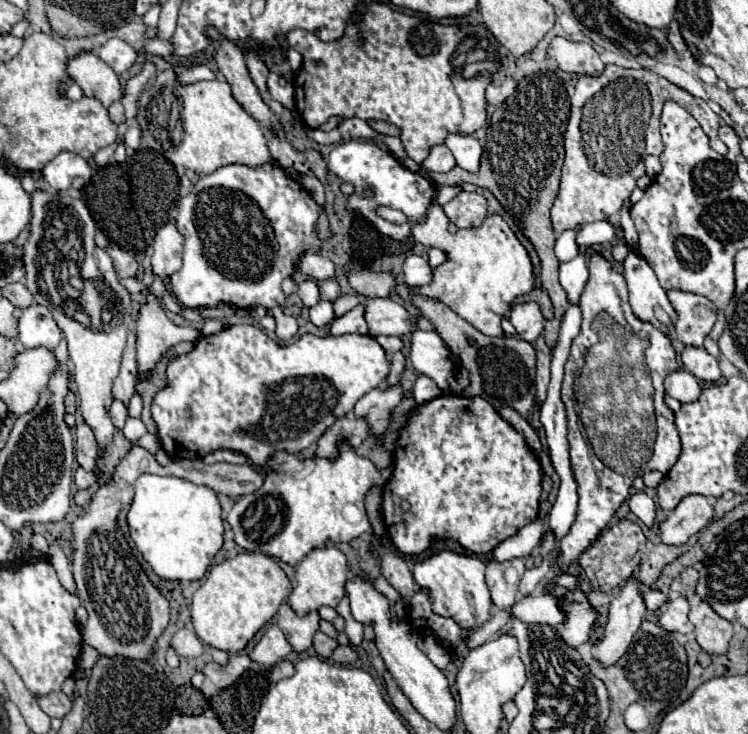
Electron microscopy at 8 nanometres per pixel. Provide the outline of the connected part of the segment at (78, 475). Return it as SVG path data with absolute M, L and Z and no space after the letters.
M77 468L77 472L75 472L75 484L77 484L79 490L85 490L85 488L95 484L95 476L91 472L83 470L83 468Z

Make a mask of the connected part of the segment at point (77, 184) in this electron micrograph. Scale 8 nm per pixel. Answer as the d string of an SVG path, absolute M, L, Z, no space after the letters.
M67 150L59 152L59 156L55 156L43 168L43 178L55 190L83 188L91 176L93 176L93 166L79 154Z

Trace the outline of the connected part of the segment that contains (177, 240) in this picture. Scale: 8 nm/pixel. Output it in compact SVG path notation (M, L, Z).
M167 222L157 230L153 250L153 274L157 274L159 278L167 278L181 268L183 236L173 222Z

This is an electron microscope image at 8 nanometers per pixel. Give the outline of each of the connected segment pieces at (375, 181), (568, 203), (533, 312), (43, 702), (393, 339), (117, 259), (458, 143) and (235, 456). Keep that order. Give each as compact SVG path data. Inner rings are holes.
M349 140L343 144L337 144L327 160L329 172L339 176L343 182L351 182L355 186L355 192L347 198L347 210L355 216L367 218L383 236L389 236L397 242L403 242L405 238L411 236L411 228L415 224L423 224L423 216L427 216L427 208L435 200L437 186L429 178L425 178L419 172L413 172L405 168L387 148L375 144L375 142L363 142L363 140ZM365 190L371 190L373 194L367 198ZM377 206L389 206L395 210L401 210L409 222L407 224L391 224L375 214Z
M607 64L601 76L579 78L571 98L571 116L565 134L561 188L551 210L555 232L617 218L623 202L635 188L635 180L645 174L645 156L663 152L659 118L667 100L681 104L701 124L709 136L711 147L725 156L727 147L717 138L721 118L707 106L705 100L691 96L687 90L675 86L657 72Z
M533 302L513 306L509 320L515 326L517 334L527 342L535 342L541 336L543 326L545 326L545 318L543 318L539 306Z
M55 692L55 694L49 694L49 696L37 698L37 702L39 702L41 710L47 716L51 716L51 718L63 718L71 710L71 706L73 706L71 698L65 696L63 692Z
M377 336L375 338L379 344L381 344L381 348L385 350L385 354L393 354L393 352L397 352L397 350L401 350L403 348L403 342L397 338L397 336Z
M115 244L107 248L107 254L113 258L113 264L115 264L115 270L117 270L119 278L131 278L131 276L137 274L139 264L137 264L137 260L133 258L133 254L121 250L121 248L115 246Z
M449 134L445 140L445 146L453 152L457 166L461 166L467 172L479 170L479 160L481 160L483 150L477 138L467 136L467 134Z
M217 450L217 452L211 452L203 458L203 462L207 464L215 464L215 462L229 462L229 464L243 464L247 462L247 458L239 452L231 452L231 450Z

